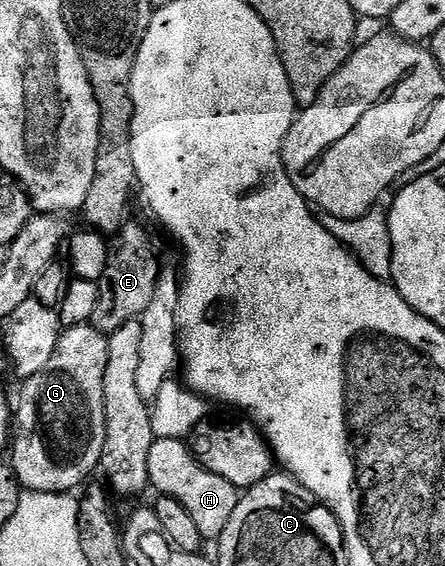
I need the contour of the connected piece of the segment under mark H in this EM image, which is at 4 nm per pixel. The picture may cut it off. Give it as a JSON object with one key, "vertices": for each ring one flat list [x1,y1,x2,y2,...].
{"vertices":[[156,438,150,447,148,460,148,484,157,494,178,499,182,507,194,519,198,531,206,539,218,539,222,531,226,531,226,523,230,523,230,515,234,515,234,507,238,507,242,496,241,490,235,489,222,475,214,475,214,471,206,471,202,463,192,453,184,441,178,439]]}

